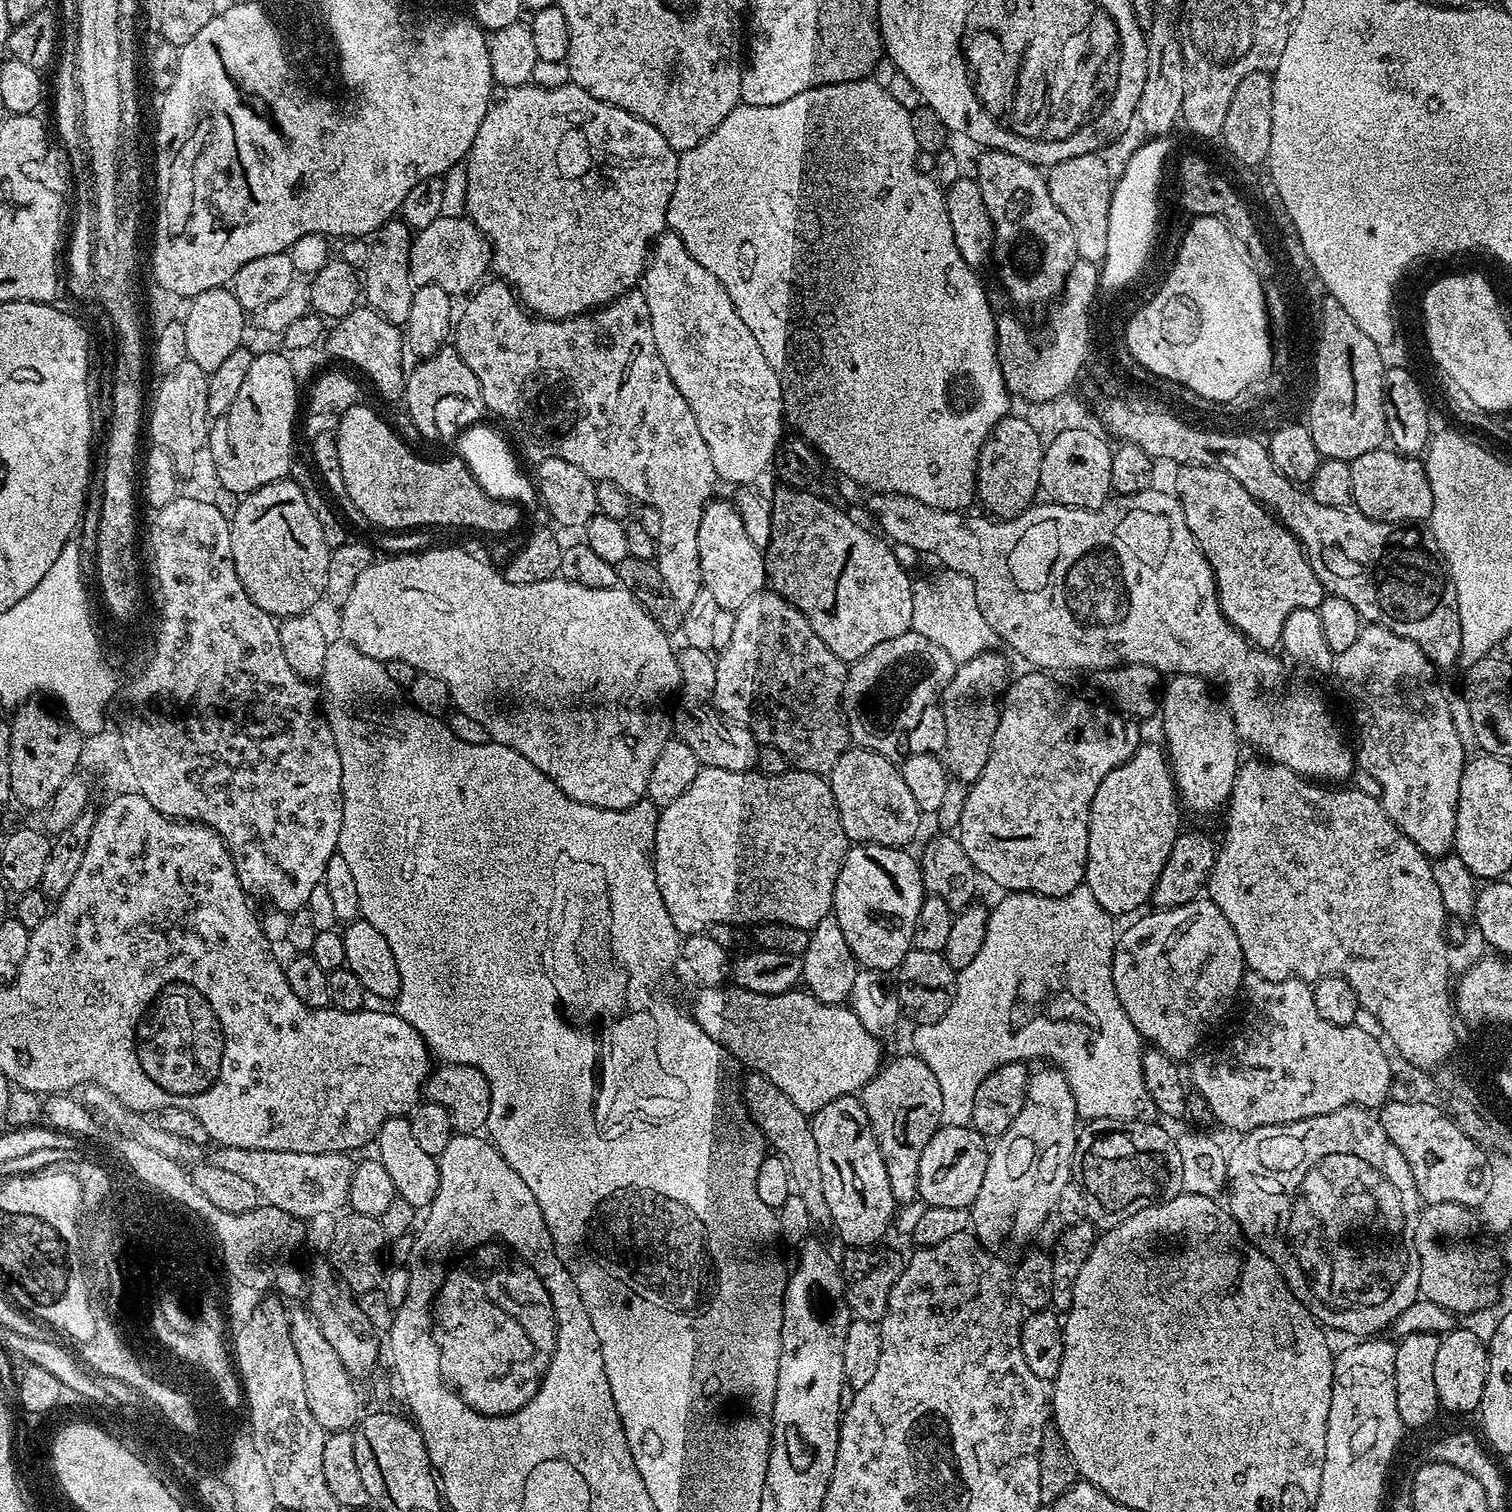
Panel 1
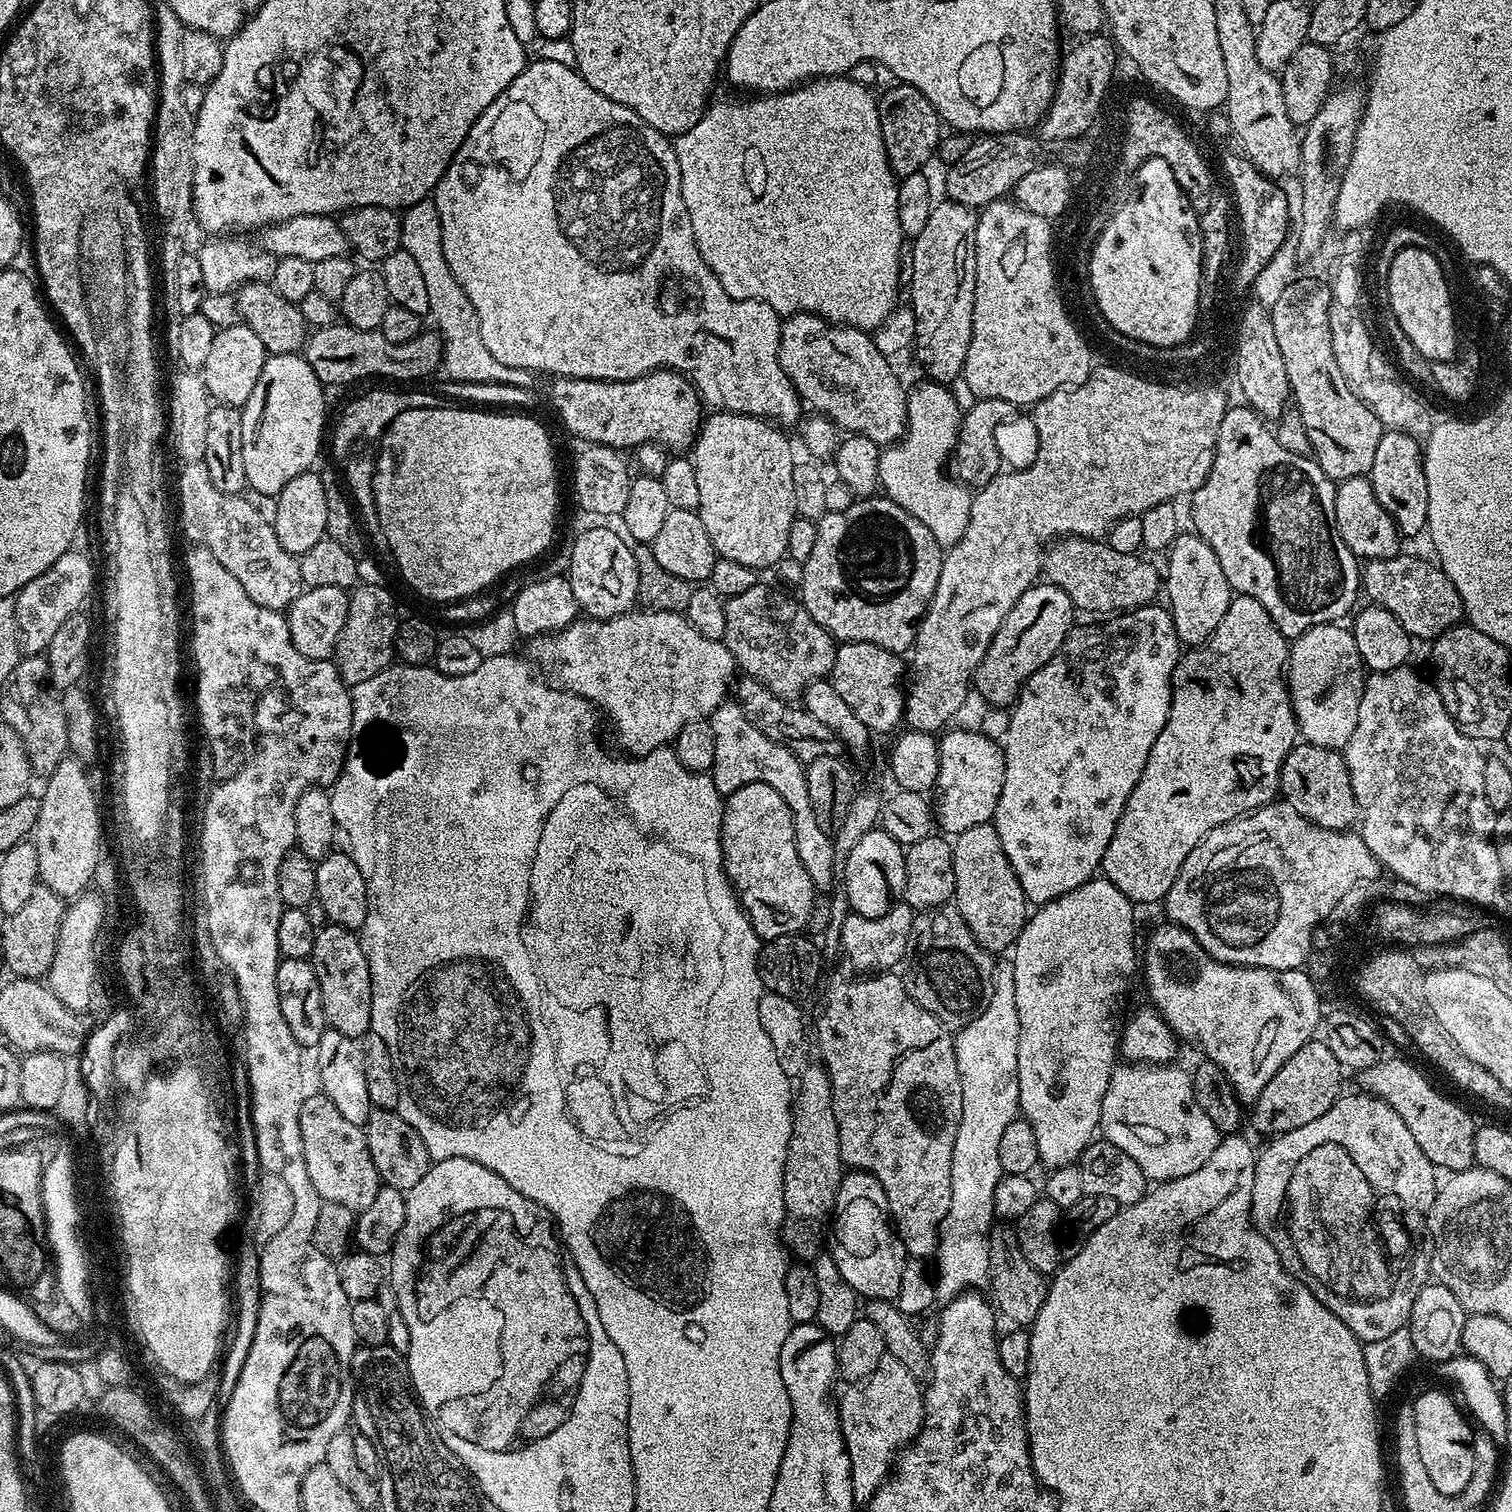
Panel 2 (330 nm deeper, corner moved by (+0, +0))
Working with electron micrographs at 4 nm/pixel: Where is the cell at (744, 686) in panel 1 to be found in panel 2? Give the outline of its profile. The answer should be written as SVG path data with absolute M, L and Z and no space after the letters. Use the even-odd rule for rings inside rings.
M757 582L750 586L750 590L724 600L726 634L723 641L735 658L737 669L785 702L792 702L795 696L796 699L803 697L804 691L815 680L823 680L831 673L838 647L833 636L821 624L814 622L812 615L804 609L803 603L795 595L792 596L787 596L764 582Z

